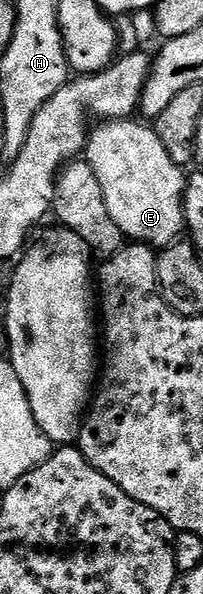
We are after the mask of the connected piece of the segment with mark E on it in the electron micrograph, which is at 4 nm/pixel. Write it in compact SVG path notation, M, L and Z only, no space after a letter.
M107 120L90 131L85 151L85 161L97 172L97 181L101 183L101 192L105 192L105 204L109 207L109 216L113 216L113 224L121 228L121 232L132 243L146 244L152 248L170 246L184 233L183 192L185 189L184 171L173 160L169 160L169 152L157 140L154 129L142 121Z

